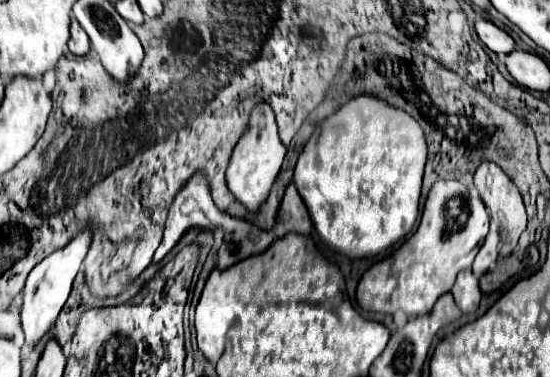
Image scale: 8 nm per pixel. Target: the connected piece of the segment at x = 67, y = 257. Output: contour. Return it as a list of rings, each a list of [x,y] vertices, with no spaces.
[[[84,230],[76,238],[72,238],[72,242],[66,244],[62,250],[56,250],[50,256],[46,256],[28,274],[24,290],[22,290],[24,304],[22,304],[22,310],[20,310],[22,328],[24,328],[24,334],[26,334],[26,348],[34,348],[44,338],[44,334],[54,326],[64,302],[70,296],[72,282],[74,282],[74,278],[80,270],[80,264],[82,264],[86,252],[88,252],[90,240],[92,240],[92,230]]]

